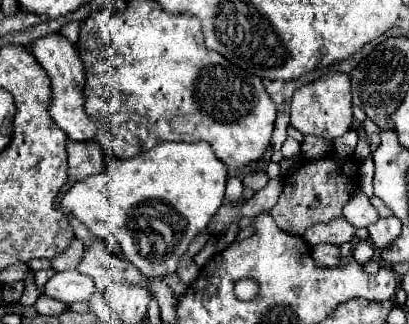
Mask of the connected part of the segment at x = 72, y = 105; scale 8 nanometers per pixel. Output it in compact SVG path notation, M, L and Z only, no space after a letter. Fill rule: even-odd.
M49 33L41 37L39 41L35 39L31 43L31 53L35 59L41 63L41 67L47 71L51 79L51 103L49 103L49 115L53 121L67 133L69 139L73 141L89 141L97 133L97 125L85 115L83 109L83 83L85 83L85 67L83 61L77 53L77 49L71 45L67 37L61 33Z

